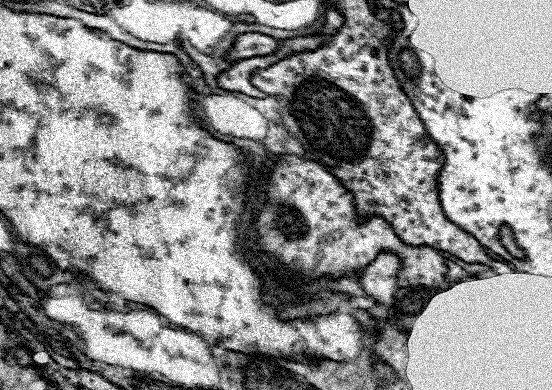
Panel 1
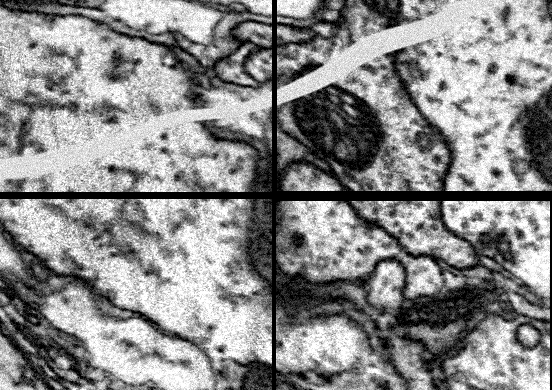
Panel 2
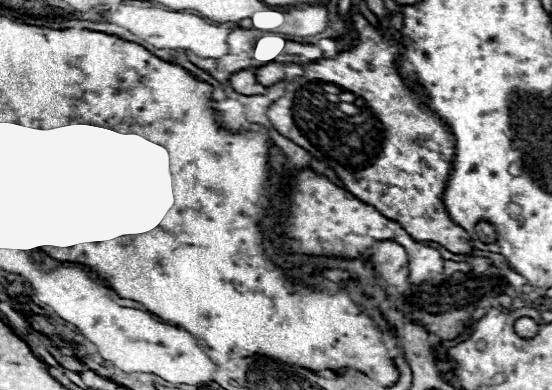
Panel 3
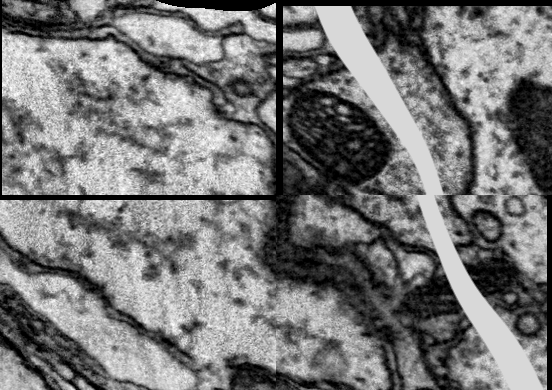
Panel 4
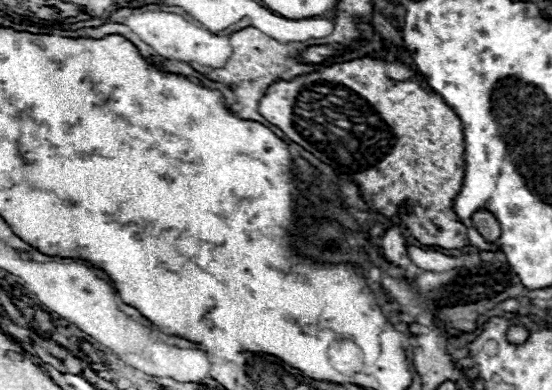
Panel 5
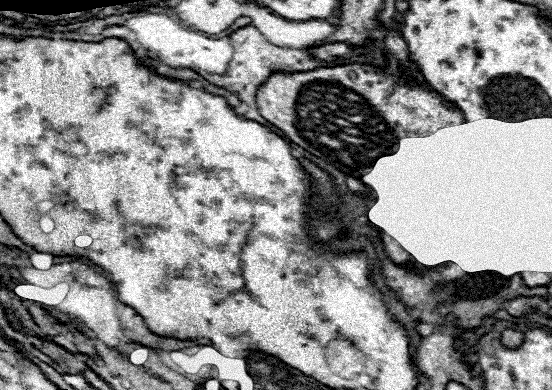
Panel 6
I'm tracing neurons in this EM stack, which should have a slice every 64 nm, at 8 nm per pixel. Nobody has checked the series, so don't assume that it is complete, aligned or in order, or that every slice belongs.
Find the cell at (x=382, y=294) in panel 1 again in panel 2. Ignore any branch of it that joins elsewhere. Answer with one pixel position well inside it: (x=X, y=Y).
(x=386, y=288)

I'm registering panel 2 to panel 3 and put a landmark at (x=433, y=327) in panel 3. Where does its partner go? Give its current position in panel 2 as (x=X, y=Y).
(x=433, y=338)

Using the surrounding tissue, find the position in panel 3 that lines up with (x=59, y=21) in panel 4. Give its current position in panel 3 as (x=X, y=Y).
(x=65, y=17)

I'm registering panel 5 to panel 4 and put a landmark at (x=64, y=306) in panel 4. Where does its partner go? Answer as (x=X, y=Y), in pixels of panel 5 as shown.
(x=72, y=297)

